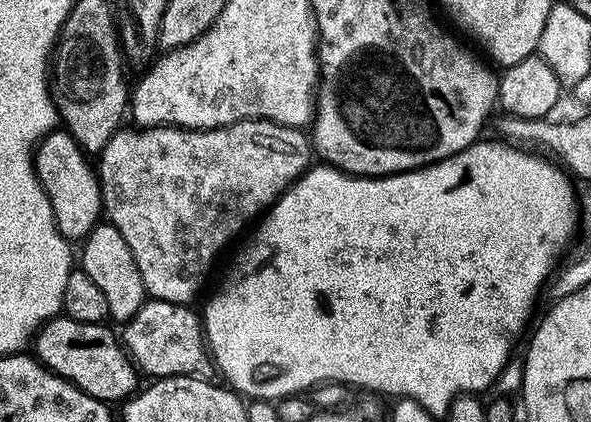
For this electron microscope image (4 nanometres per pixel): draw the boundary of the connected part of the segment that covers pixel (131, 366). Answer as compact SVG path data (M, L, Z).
M54 317L46 321L35 336L35 358L91 397L110 405L120 404L137 394L139 368L130 359L118 332L116 335L112 329L105 323L84 323L68 317Z

